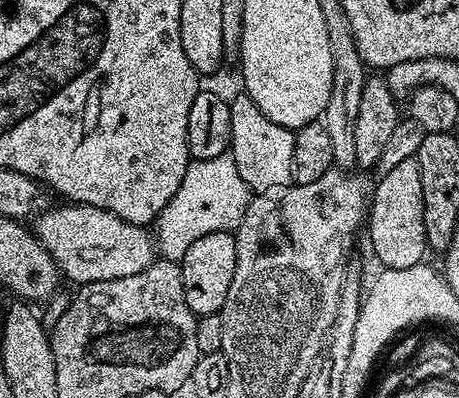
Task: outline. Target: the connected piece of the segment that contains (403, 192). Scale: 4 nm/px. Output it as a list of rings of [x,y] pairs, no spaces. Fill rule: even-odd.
[[[415,157],[402,159],[398,167],[379,174],[366,214],[366,233],[367,229],[372,253],[381,261],[379,264],[383,268],[414,267],[425,260],[424,253],[429,252],[429,247],[424,226],[422,171],[418,171]]]

